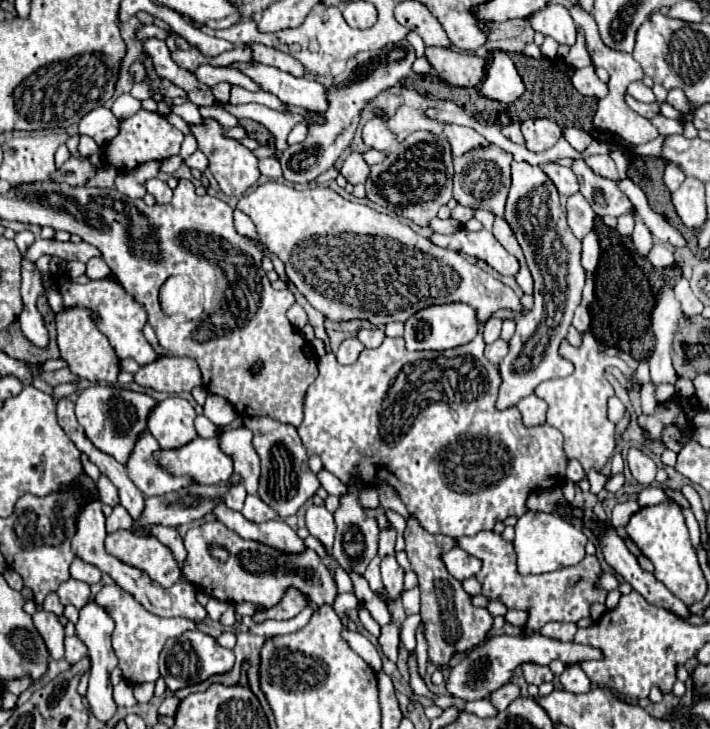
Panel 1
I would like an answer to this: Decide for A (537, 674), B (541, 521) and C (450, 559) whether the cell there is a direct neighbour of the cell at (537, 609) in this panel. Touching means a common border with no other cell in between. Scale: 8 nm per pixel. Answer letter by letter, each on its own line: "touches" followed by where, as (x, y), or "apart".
A: apart
B: touches (542, 573)
C: touches (472, 555)

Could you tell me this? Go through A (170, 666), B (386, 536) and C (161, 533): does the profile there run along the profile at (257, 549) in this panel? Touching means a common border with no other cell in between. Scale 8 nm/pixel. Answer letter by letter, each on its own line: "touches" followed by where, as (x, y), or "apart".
A: apart
B: apart
C: touches (186, 553)

